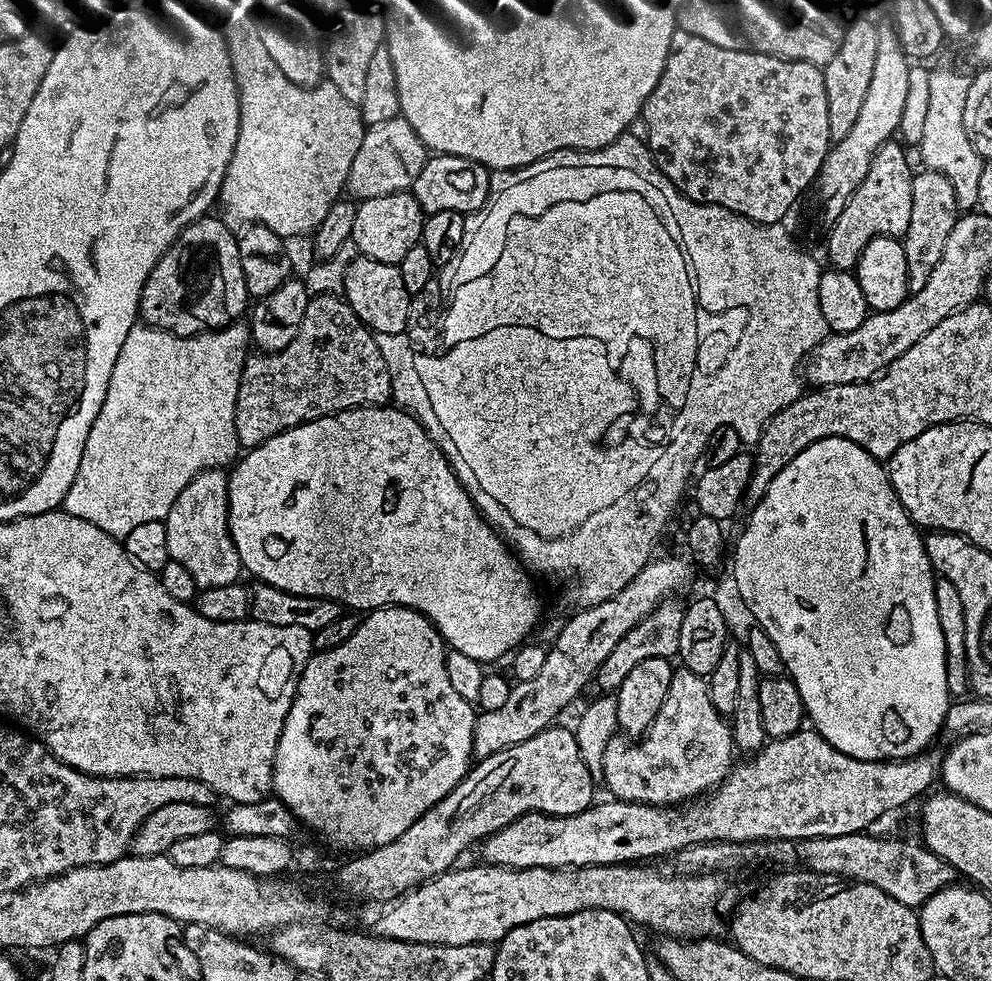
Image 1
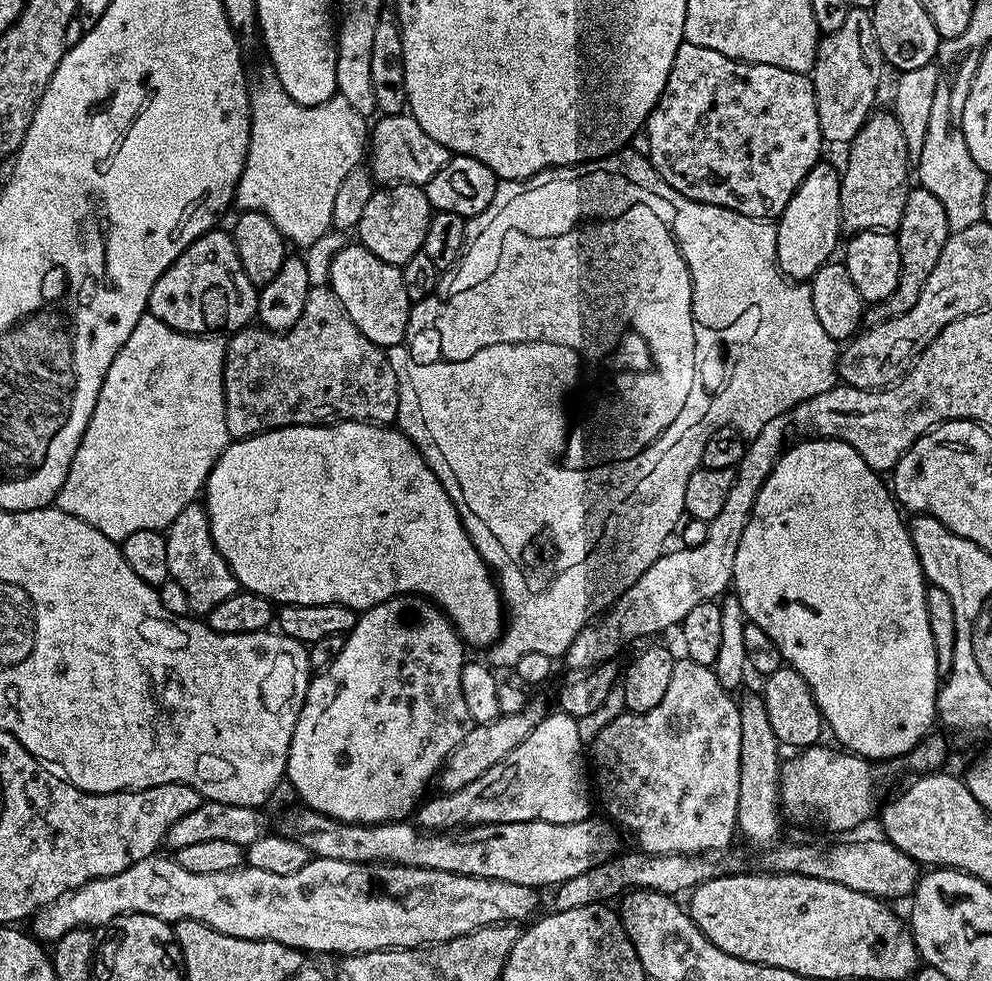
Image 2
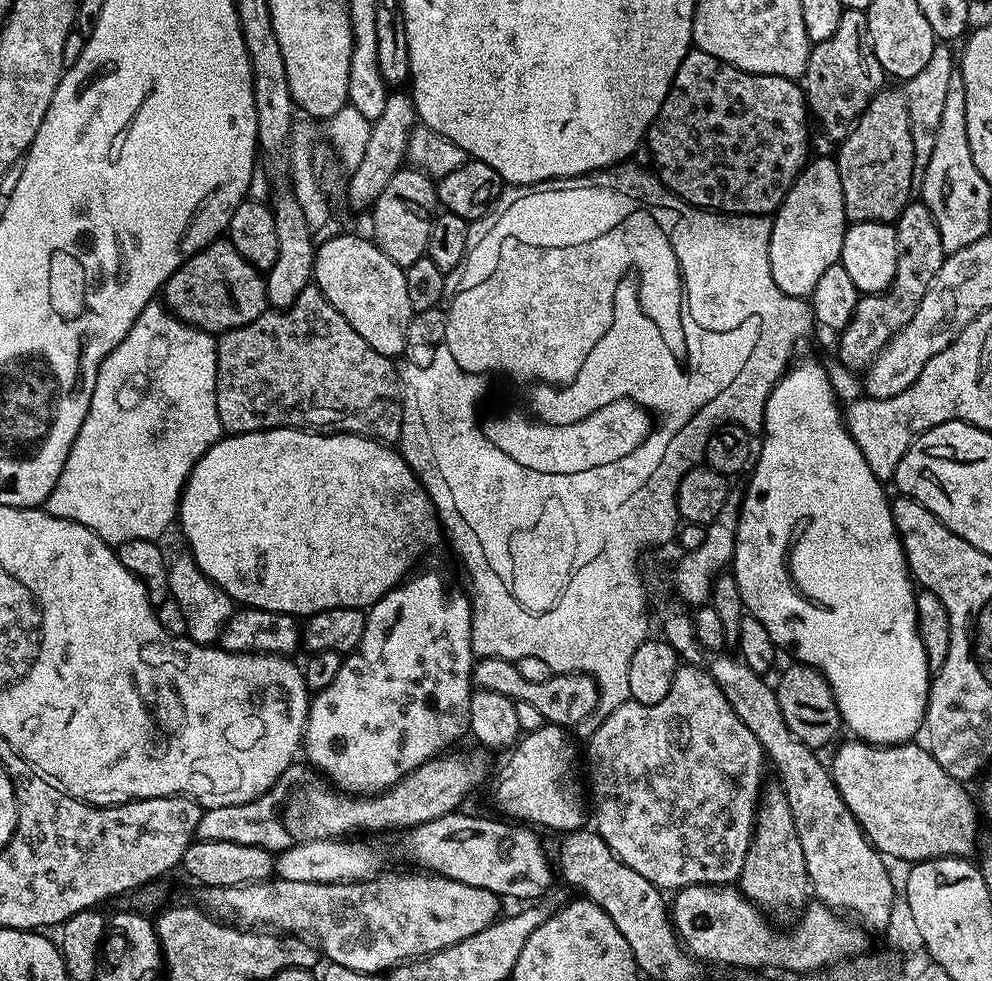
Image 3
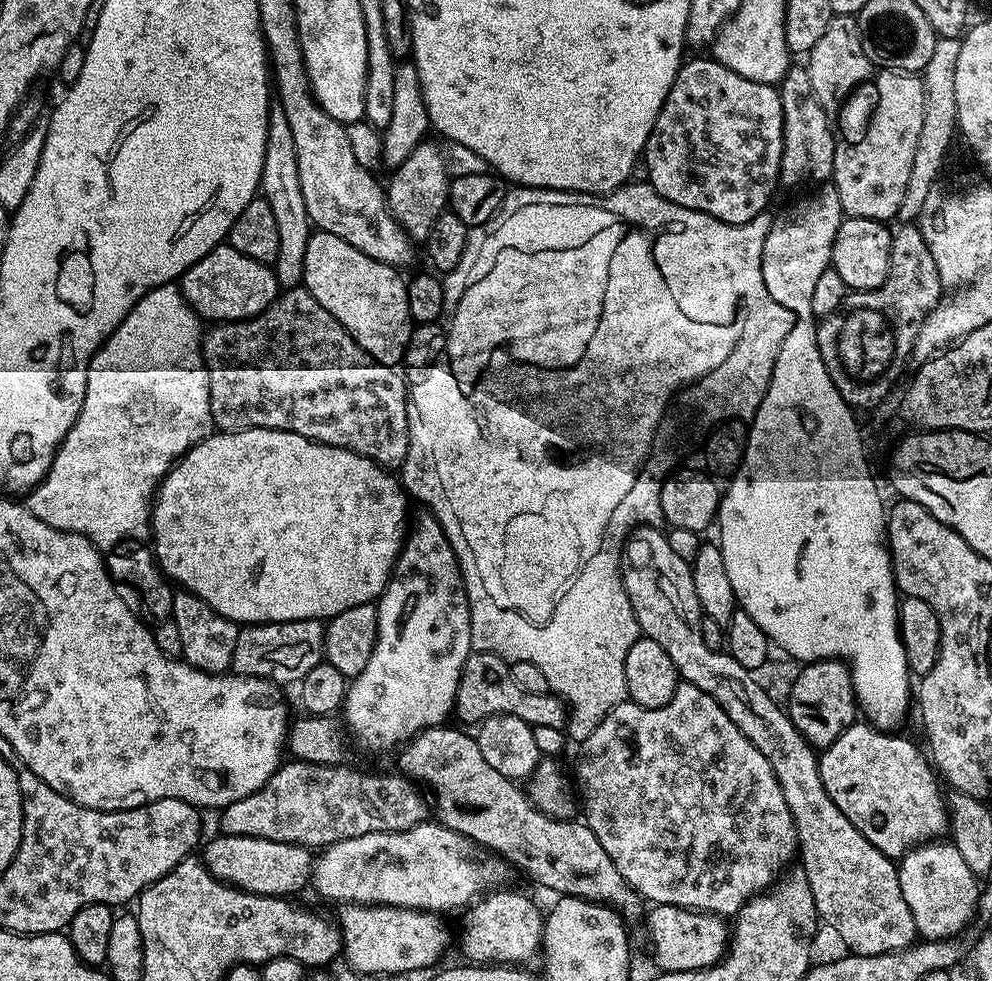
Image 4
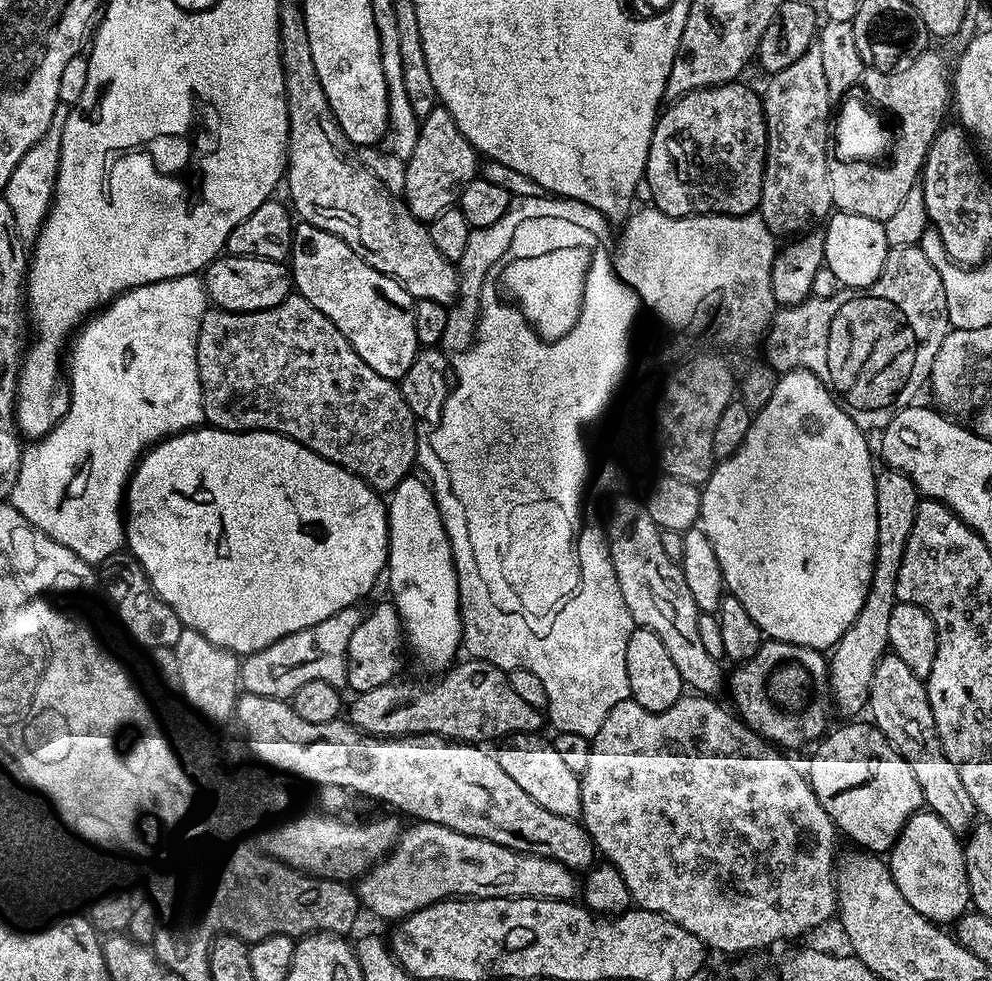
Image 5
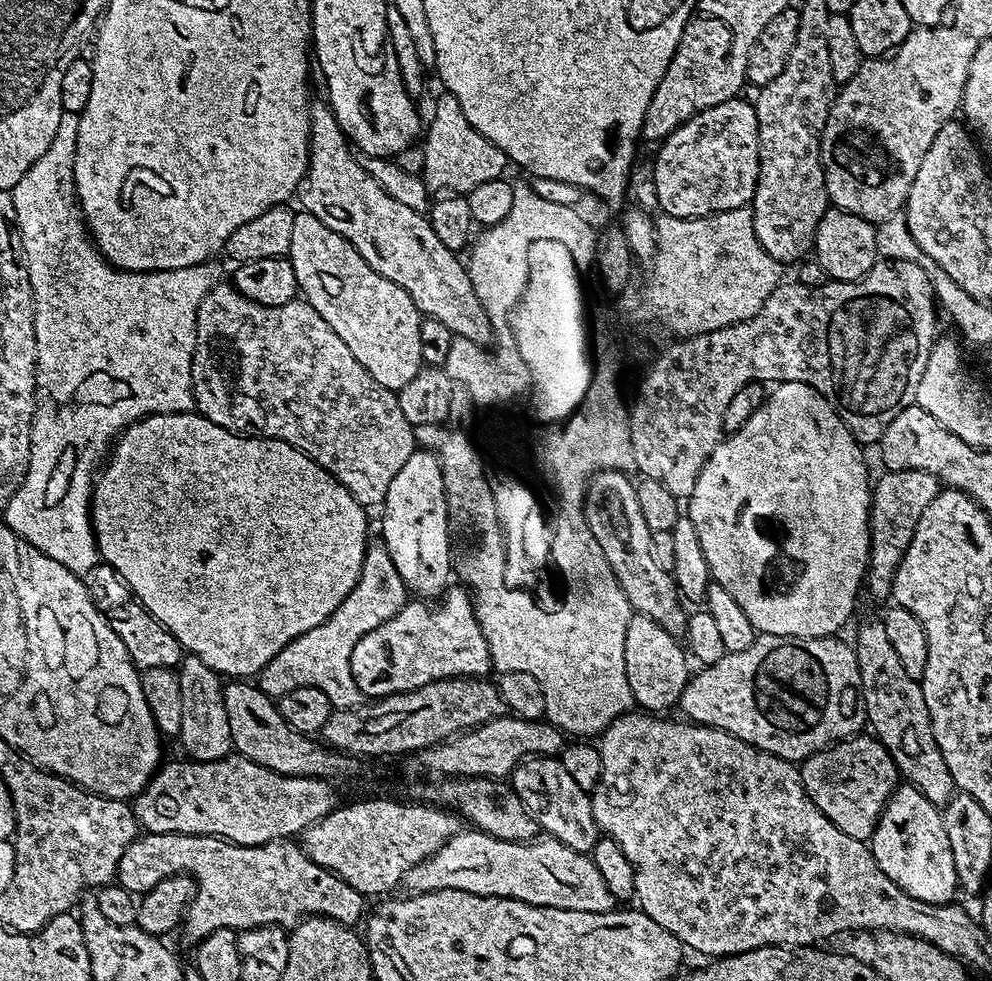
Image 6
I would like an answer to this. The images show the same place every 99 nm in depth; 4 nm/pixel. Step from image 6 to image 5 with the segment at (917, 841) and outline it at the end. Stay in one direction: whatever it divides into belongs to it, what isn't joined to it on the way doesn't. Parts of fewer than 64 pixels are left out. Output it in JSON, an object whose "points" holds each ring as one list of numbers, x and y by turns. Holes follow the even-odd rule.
{"points":[[921,810,908,820,907,826,900,832,900,837,892,845,886,863,892,871,898,890,902,890,902,898,906,898,906,902,910,902,910,906,914,906,918,914,922,914,933,924,951,925,969,911,970,890,964,865,964,849,957,833,952,832,950,826,946,826,946,822,942,822,942,818,938,818,933,812]]}

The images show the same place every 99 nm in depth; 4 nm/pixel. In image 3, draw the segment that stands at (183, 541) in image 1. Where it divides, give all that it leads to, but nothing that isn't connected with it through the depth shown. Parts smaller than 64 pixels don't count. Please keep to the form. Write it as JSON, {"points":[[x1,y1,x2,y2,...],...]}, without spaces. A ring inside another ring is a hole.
{"points":[[183,554,168,566,168,594,169,599,155,605,158,622,172,636,187,635,195,644,215,645,220,638,222,626,232,616,234,602,221,588,206,578,191,555]]}

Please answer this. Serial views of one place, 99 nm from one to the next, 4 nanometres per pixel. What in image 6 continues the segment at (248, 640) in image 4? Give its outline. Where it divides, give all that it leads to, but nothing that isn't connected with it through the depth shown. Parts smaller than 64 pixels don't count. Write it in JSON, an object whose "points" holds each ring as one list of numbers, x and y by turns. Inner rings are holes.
{"points":[[372,538,368,542,368,553,364,556,364,570,354,590,341,602,335,612,322,621,314,630,291,640,258,674,258,686,273,698,286,695,290,690,302,686,314,686,330,698,333,709,358,708,362,703,362,693,350,666,354,646,370,630,390,622,394,614,409,603,410,593,402,582,402,574,394,567,394,558,386,550,383,539]]}

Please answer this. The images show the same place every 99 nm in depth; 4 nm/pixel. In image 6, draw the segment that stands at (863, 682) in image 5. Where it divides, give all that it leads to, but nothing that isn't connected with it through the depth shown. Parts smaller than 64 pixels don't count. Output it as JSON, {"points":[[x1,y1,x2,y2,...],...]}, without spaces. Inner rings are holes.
{"points":[[884,470,881,476,875,477,870,488,870,507,868,510,868,566,866,569,866,592,876,600,888,600,894,586,894,574,898,574,898,566,902,566,902,558,906,558,906,550,914,538,914,530,918,530,918,521,926,511,926,506,938,498,942,485,934,474,926,474,926,470]]}

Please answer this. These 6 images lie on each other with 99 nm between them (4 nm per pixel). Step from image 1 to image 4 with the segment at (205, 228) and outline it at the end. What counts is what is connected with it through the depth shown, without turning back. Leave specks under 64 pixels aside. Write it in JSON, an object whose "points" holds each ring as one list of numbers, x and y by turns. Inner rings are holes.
{"points":[[227,242,194,262,180,277,178,287,204,322,249,320,268,309,282,291,275,271,265,261,246,258,246,254,238,254]]}

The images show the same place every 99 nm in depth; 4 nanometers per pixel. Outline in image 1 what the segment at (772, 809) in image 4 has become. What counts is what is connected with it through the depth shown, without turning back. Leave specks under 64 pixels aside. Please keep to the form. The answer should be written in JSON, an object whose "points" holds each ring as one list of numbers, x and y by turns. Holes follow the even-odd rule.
{"points":[[680,666,673,671,670,690,666,690,666,698,658,710,654,722,648,727,648,731,645,732,643,736,639,737,638,742,629,743,629,741,620,734,612,736,610,742,606,742,606,758,602,760,602,779,604,779,605,786,612,791,609,793,617,800,625,800,626,802,634,802,635,804,659,804,661,806,687,804,689,800,695,800,711,792,717,784,722,783,724,779,728,777,729,772,731,772,734,767,732,752,734,753,734,745,732,743,732,730,729,721,721,716,718,710,714,710,714,702,710,702,710,690,708,689,707,679,698,674,694,674,688,668]]}

